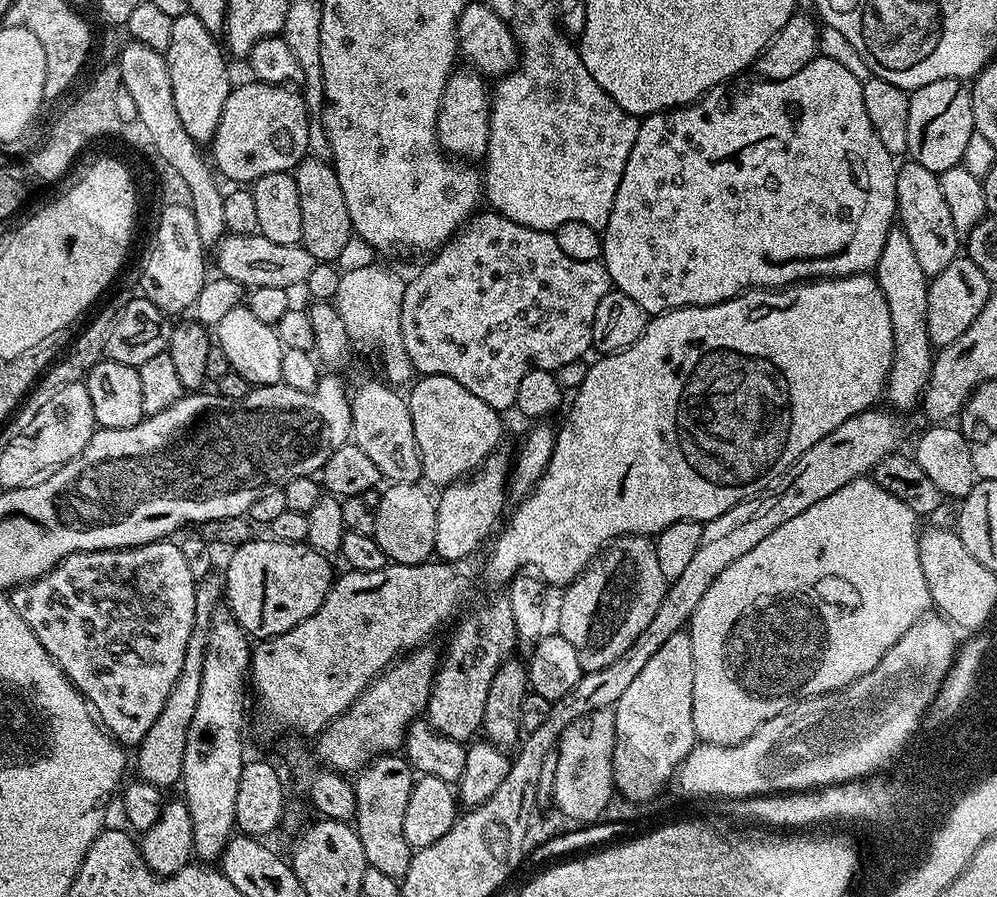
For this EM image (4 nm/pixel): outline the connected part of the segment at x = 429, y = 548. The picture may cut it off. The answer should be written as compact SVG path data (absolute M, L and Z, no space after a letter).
M392 482L387 487L388 489L380 492L378 522L374 522L374 536L378 546L382 546L382 550L393 564L423 564L436 551L434 546L436 500L427 492L429 489L420 482L414 484Z

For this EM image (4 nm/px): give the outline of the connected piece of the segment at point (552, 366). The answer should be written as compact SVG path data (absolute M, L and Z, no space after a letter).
M495 210L487 211L473 215L429 259L433 260L405 283L400 325L408 361L420 376L442 374L454 378L474 398L482 398L486 406L505 410L515 405L518 382L530 369L556 372L590 352L594 310L598 310L598 302L610 291L610 281L600 260L578 262L562 254L552 232L534 230Z

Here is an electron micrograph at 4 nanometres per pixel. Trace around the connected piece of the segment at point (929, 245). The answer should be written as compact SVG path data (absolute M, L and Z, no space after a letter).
M908 160L897 169L896 203L900 226L910 239L910 246L917 255L918 266L922 267L928 277L941 273L959 255L962 246L960 233L948 209L942 194L940 179L937 173L927 170L920 163Z

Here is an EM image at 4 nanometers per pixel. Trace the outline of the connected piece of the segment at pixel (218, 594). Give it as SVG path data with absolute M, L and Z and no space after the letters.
M208 572L203 577L199 577L196 593L194 594L194 622L195 626L190 630L190 642L186 642L186 658L182 658L182 670L178 673L178 678L174 681L174 686L170 689L170 695L166 698L166 706L162 706L162 714L150 726L146 732L146 738L135 749L136 768L139 779L161 790L168 790L171 784L179 785L182 780L182 758L186 754L186 734L190 731L190 722L194 719L194 709L198 706L198 694L202 687L202 666L206 663L206 646L210 638L210 628L216 609L222 600L222 580L219 575Z

